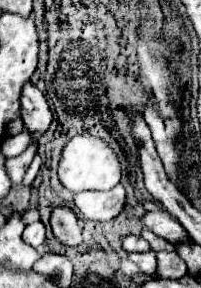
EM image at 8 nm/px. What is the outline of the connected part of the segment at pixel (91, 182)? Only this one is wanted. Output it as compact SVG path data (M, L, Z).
M77 135L63 149L61 163L59 163L59 179L73 193L107 191L121 181L121 165L119 165L117 153L101 137Z

